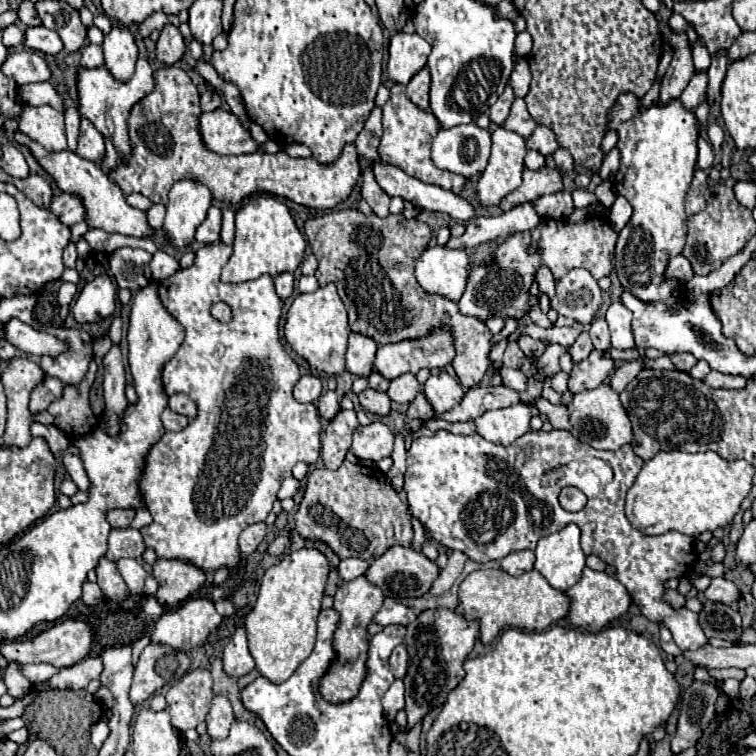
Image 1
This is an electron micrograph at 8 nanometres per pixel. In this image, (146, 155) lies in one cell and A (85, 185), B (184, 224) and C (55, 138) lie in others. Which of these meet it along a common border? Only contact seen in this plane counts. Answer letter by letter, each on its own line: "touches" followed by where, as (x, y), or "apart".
A: touches (117, 184)
B: touches (190, 180)
C: apart

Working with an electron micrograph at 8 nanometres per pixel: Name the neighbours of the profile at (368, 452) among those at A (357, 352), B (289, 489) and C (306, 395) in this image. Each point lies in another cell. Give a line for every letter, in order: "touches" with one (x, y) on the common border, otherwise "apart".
A: apart
B: apart
C: apart

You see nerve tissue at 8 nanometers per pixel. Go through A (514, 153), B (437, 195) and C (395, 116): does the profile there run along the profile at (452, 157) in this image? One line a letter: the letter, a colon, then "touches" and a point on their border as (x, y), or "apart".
A: touches (489, 153)
B: apart
C: touches (438, 166)

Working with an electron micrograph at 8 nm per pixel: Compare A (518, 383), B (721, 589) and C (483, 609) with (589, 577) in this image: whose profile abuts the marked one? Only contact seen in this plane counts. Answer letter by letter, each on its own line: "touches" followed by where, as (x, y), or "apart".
A: apart
B: apart
C: touches (568, 605)

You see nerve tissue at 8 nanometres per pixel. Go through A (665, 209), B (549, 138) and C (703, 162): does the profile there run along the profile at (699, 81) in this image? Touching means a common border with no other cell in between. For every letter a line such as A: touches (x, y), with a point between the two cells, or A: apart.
A: touches (684, 107)
B: apart
C: apart

